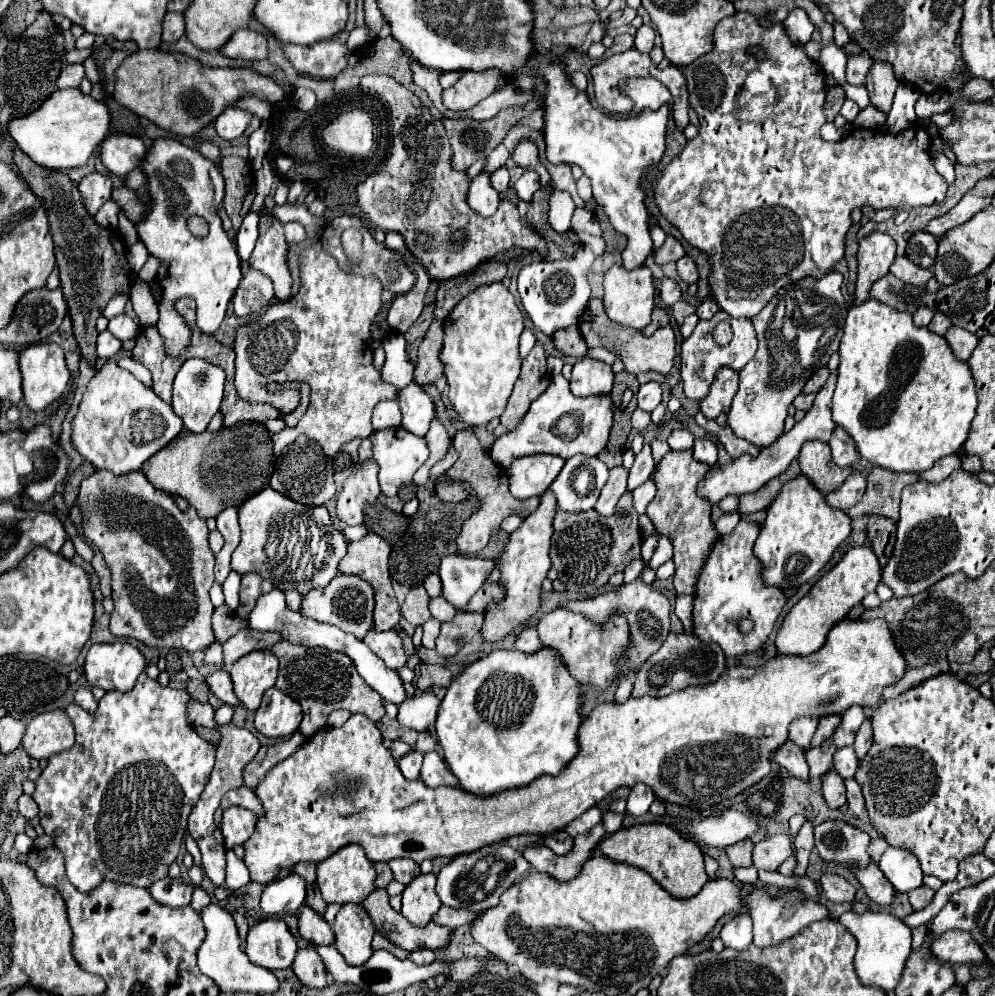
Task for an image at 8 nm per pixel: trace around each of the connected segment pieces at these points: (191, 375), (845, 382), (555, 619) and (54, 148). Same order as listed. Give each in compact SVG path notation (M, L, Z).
M189 358L181 366L173 382L171 406L173 406L173 412L183 420L189 432L201 434L207 430L209 420L219 412L219 406L223 400L223 386L225 386L225 370L217 364L211 364L201 358Z
M865 300L861 306L853 306L847 314L843 332L839 346L841 364L831 410L833 422L845 428L855 440L861 458L893 472L921 474L937 460L957 454L969 436L977 396L969 364L953 356L953 350L943 336L915 326L909 312L895 310L879 300Z
M553 610L541 616L537 622L537 632L545 646L551 646L561 654L563 662L581 684L591 684L601 690L615 680L617 676L615 662L619 656L625 654L629 642L629 630L625 618L615 616L611 622L597 626L585 620L581 614L573 614L567 610Z
M67 88L67 90L55 90L49 100L43 102L41 108L31 112L29 116L21 116L17 120L9 122L9 138L37 164L43 164L47 168L55 170L73 170L89 162L97 146L109 136L109 110L103 102L95 100L89 94L83 94L79 88Z

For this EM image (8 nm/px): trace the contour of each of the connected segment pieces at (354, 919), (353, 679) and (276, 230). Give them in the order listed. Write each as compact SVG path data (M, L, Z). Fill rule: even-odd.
M345 904L335 916L335 948L343 954L347 964L365 964L373 954L371 940L375 934L369 914L359 904Z
M281 640L271 650L279 658L279 678L277 688L297 700L303 708L303 722L299 732L305 738L311 738L317 730L325 728L327 716L333 710L349 710L351 714L365 714L369 720L379 722L385 716L385 706L381 702L381 696L371 690L365 680L361 680L355 664L349 660L349 656L325 648L303 648L293 646L285 640Z
M271 214L259 216L259 240L247 260L253 270L265 272L273 280L275 296L287 300L291 296L291 276L285 262L287 240L283 236L283 224L277 222Z

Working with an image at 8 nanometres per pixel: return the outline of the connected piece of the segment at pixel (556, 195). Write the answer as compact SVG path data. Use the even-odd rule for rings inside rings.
M553 190L549 200L549 224L555 232L567 232L569 220L575 210L575 202L567 192Z

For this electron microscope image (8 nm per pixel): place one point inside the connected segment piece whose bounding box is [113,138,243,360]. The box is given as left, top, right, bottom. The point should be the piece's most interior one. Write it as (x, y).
(182, 183)

